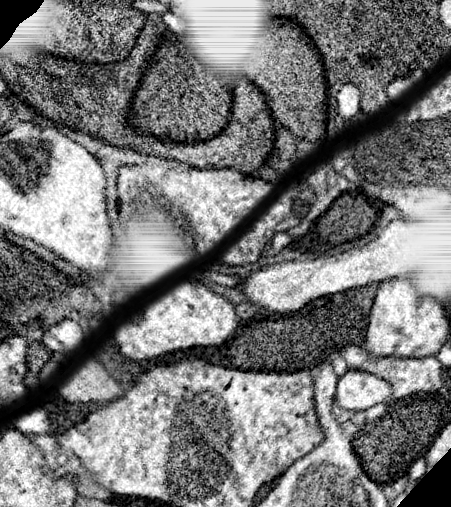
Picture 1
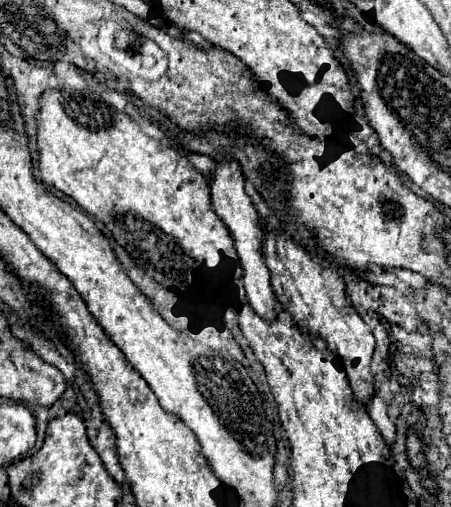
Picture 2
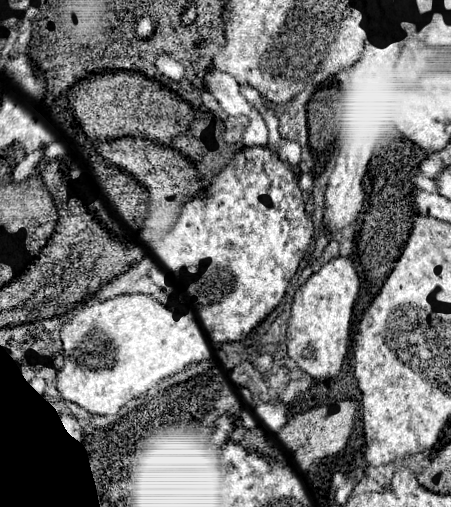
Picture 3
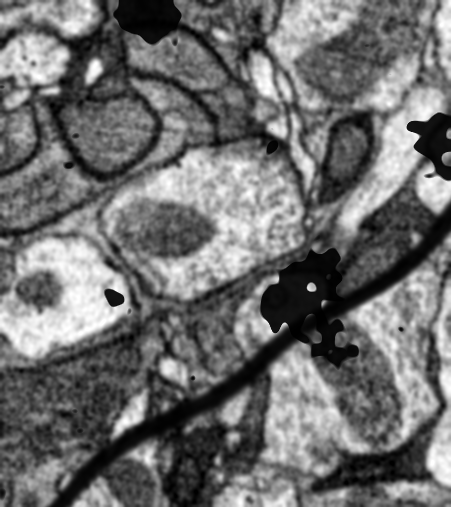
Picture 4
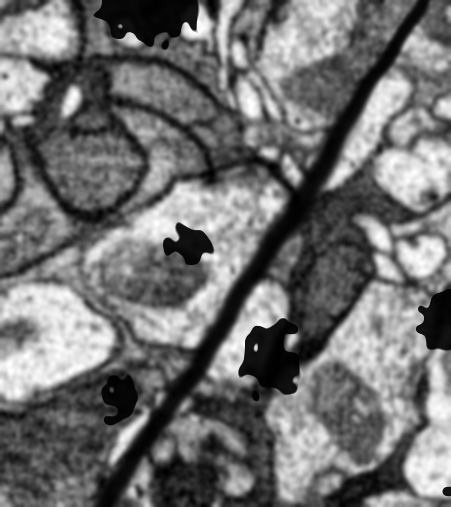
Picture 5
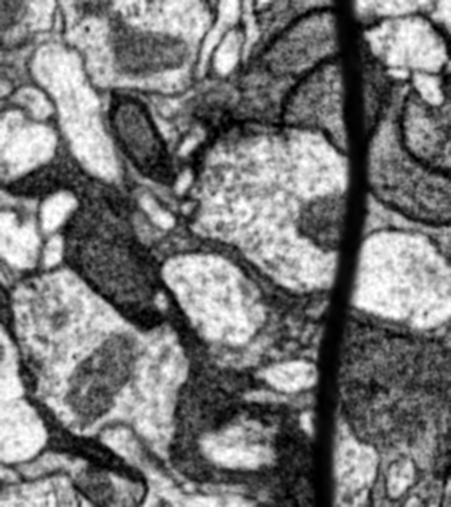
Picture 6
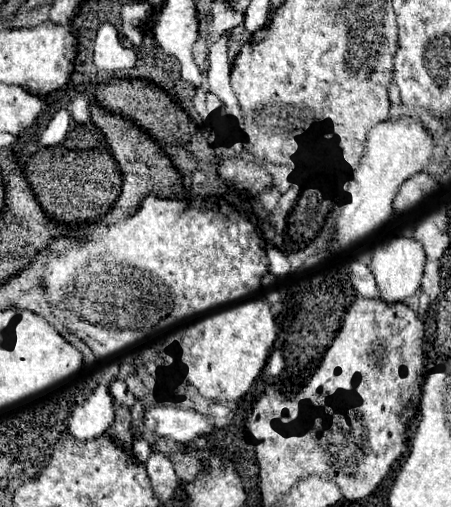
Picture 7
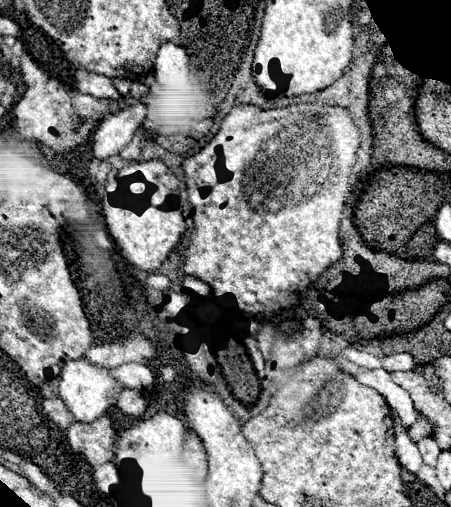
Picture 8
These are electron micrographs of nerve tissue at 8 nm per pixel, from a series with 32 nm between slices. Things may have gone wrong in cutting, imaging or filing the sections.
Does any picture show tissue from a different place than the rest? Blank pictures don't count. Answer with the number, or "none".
2

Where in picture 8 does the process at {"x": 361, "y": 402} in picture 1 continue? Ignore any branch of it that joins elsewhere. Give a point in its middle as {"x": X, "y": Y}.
{"x": 87, "y": 392}

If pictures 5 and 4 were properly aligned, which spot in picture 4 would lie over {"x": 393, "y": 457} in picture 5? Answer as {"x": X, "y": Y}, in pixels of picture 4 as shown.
{"x": 412, "y": 445}

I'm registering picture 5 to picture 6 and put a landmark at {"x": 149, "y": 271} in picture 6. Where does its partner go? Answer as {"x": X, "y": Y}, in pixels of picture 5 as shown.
{"x": 297, "y": 302}

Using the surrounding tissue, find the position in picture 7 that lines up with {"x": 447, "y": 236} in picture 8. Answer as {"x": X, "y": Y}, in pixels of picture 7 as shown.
{"x": 65, "y": 123}

